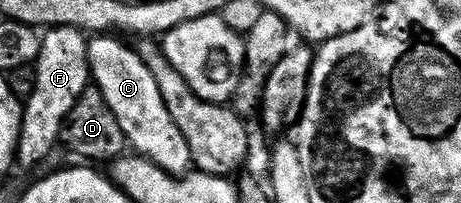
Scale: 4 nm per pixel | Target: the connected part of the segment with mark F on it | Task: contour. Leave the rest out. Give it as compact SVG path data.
M61 27L42 34L43 46L35 62L35 90L23 105L23 129L19 132L18 164L31 169L60 144L60 133L79 96L92 84L87 62L88 38L80 29Z

